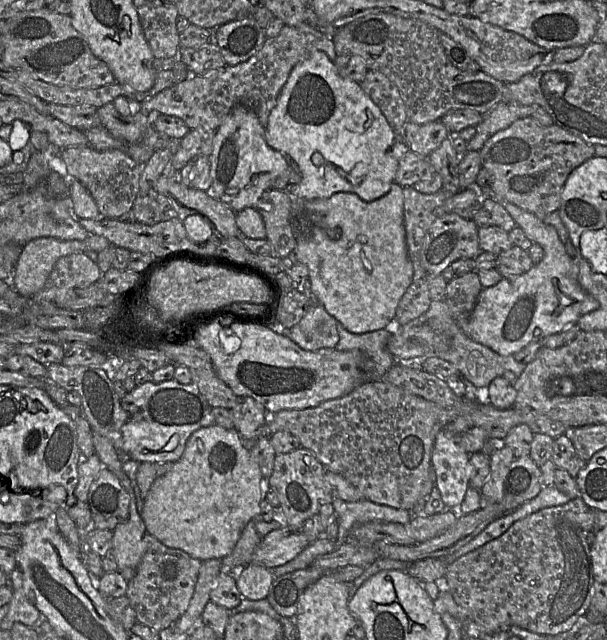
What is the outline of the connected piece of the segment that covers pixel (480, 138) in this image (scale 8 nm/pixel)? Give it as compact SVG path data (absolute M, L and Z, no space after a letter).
M503 101L494 106L484 115L480 124L476 126L476 133L467 143L467 151L479 151L485 142L500 130L508 128L516 120L532 116L533 106L525 106L514 102Z

